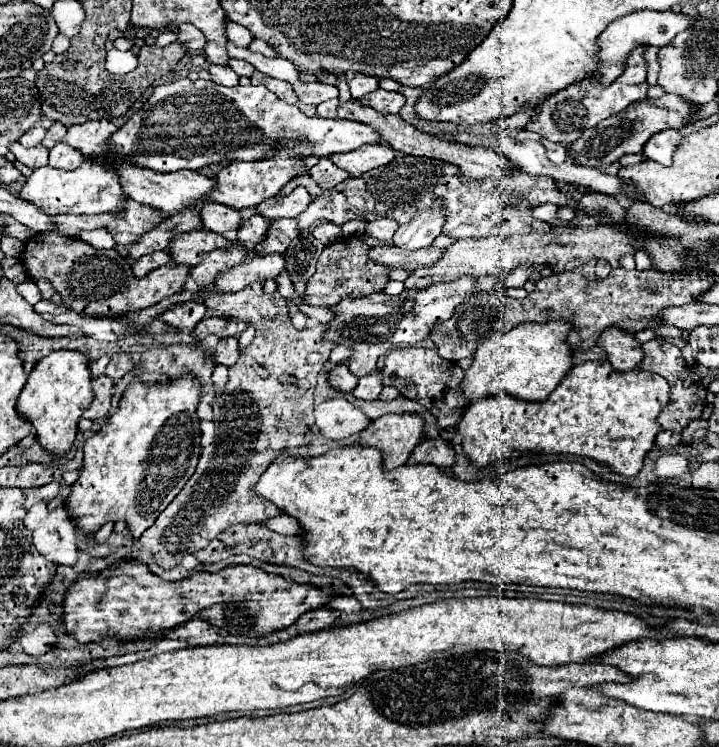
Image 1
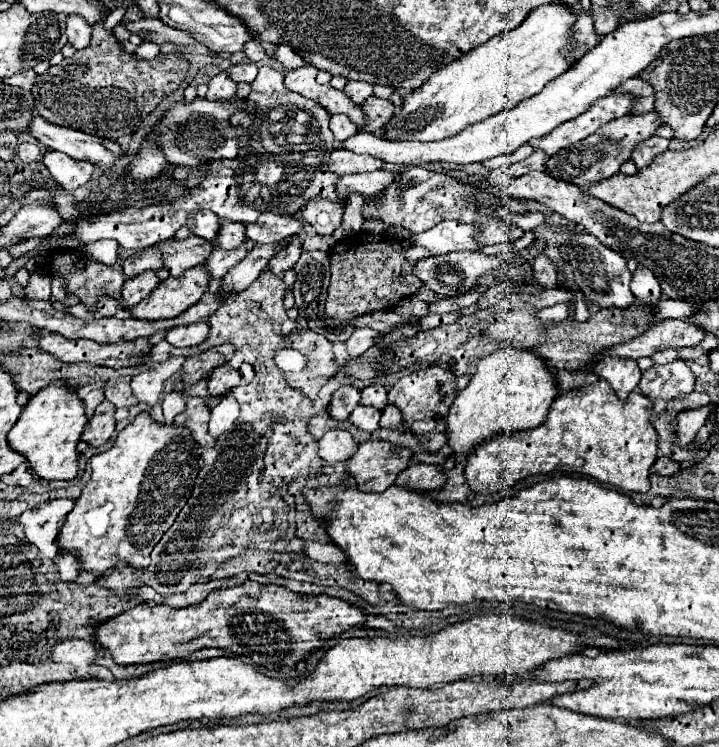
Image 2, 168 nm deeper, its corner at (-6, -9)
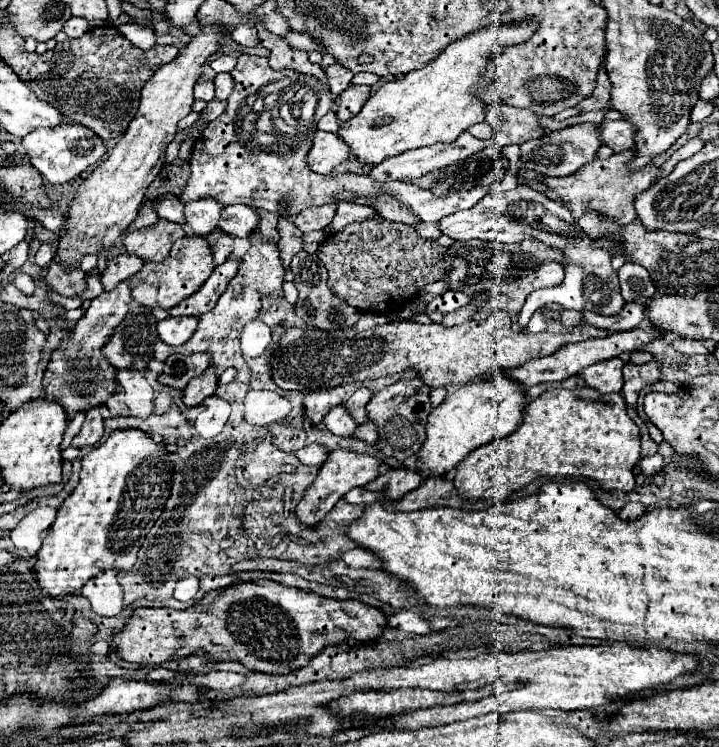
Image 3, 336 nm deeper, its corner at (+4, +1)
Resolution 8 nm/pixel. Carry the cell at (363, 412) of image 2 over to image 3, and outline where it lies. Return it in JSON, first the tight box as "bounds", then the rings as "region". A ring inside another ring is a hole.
{"bounds":[324,406,356,436],"region":[[[344,406],[332,408],[324,416],[324,426],[326,426],[328,432],[332,432],[336,436],[350,436],[356,430],[356,422],[350,418],[350,414]]]}

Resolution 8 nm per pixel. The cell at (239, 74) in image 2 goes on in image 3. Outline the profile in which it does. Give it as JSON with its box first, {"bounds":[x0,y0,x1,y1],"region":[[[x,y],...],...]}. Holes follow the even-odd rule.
{"bounds":[210,54,236,72],"region":[[[222,54],[222,56],[218,56],[210,66],[212,66],[214,72],[230,72],[230,70],[236,66],[236,58]]]}

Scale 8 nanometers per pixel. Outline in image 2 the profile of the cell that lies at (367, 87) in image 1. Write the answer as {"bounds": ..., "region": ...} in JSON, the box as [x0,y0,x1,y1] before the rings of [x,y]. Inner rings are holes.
{"bounds":[344,82,374,104],"region":[[[348,82],[344,92],[352,98],[352,102],[362,104],[366,98],[374,96],[374,86],[368,84],[368,82]]]}

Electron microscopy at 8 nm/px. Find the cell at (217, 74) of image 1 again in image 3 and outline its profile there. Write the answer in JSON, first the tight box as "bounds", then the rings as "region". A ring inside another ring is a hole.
{"bounds":[194,80,214,102],"region":[[[200,80],[194,88],[194,96],[196,100],[204,100],[204,102],[210,102],[214,98],[214,84],[212,82],[206,82],[206,80]]]}

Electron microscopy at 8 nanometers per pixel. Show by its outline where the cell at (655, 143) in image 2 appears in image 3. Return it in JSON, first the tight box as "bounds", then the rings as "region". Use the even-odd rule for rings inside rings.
{"bounds":[598,120,634,152],"region":[[[602,120],[598,124],[598,136],[602,144],[610,146],[614,152],[624,152],[634,148],[634,126],[630,122]]]}

